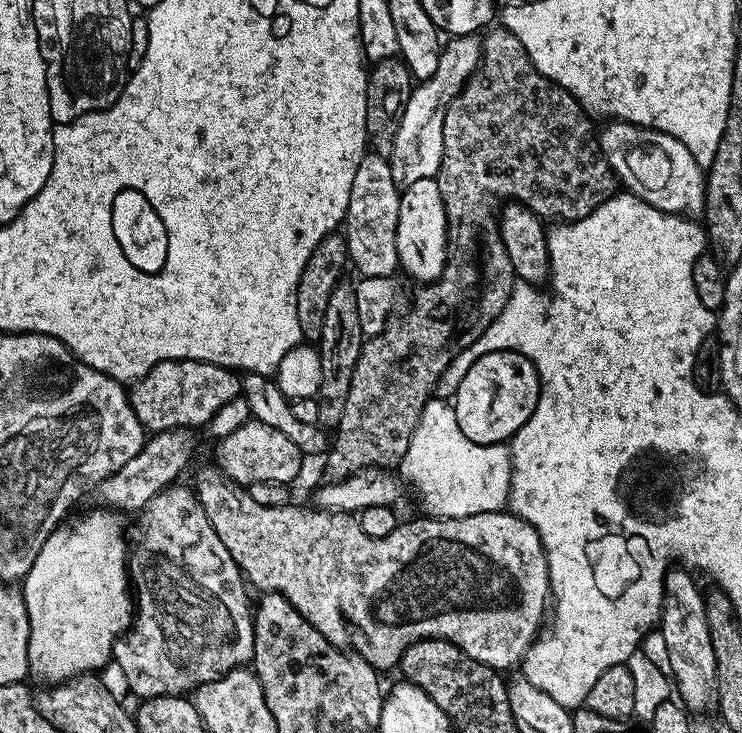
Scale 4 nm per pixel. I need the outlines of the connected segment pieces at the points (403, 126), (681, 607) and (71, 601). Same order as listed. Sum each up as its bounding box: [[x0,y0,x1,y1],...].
[[390,35,480,190],[658,566,716,712],[22,506,134,686]]

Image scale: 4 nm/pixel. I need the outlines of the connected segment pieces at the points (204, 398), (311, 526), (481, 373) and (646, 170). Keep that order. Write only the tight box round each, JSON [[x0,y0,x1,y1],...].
[[128,360,242,433],[194,466,550,670],[454,350,540,444],[598,120,706,218]]

